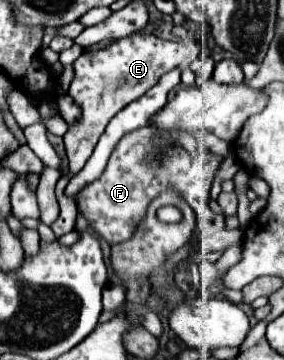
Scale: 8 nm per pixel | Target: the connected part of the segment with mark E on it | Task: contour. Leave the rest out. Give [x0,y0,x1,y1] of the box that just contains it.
[53,35,187,237]

